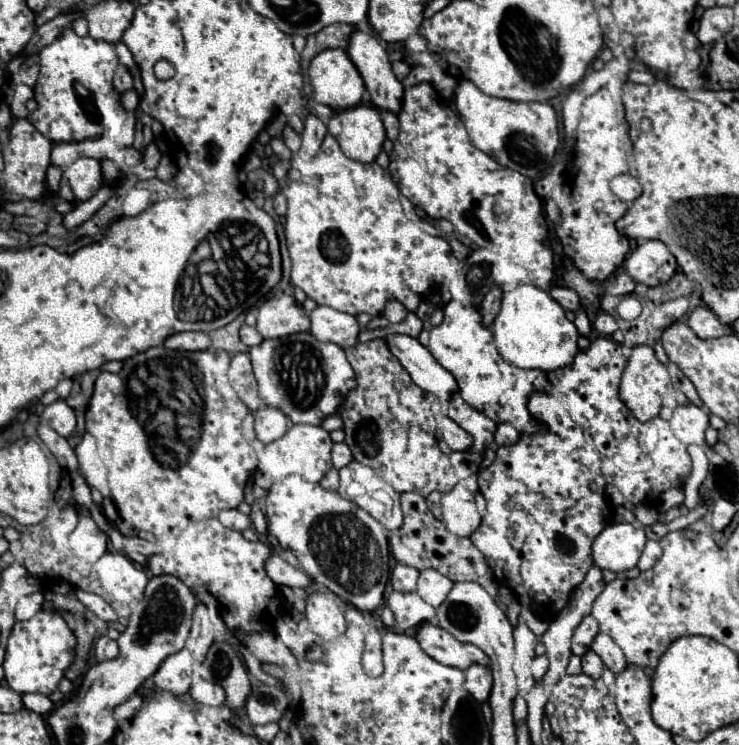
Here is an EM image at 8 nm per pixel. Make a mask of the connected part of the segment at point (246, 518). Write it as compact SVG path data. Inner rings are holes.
M224 509L224 511L220 511L218 519L220 519L220 523L222 523L224 527L236 529L236 531L244 531L244 529L250 527L250 523L252 523L252 521L250 521L250 515L240 513L238 509Z

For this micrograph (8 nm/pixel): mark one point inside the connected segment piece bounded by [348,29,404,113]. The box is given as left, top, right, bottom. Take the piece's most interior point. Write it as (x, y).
(369, 56)

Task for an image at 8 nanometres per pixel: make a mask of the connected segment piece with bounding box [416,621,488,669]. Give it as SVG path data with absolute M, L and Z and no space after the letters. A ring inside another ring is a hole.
M428 621L426 625L418 625L416 639L422 651L428 653L438 663L458 669L466 669L472 663L488 665L488 657L484 655L482 649L470 643L462 643L456 637L450 637L450 633L446 633L446 629L442 629L440 625L432 625Z

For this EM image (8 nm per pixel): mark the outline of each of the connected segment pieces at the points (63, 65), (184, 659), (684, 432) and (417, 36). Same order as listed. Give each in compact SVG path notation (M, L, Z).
M72 27L62 29L62 33L56 37L56 41L40 51L40 75L34 85L34 99L38 107L30 113L28 121L42 133L46 139L60 143L60 141L84 141L84 139L94 139L106 133L106 127L102 123L102 115L108 111L108 117L114 119L114 131L122 135L126 143L134 141L136 135L136 125L138 125L138 115L134 111L128 111L120 103L120 93L114 89L114 69L118 69L118 55L114 45L108 41L98 41L90 35L78 37Z
M182 649L178 653L172 653L166 657L166 661L160 665L160 669L154 673L154 683L160 689L172 691L176 695L182 695L190 689L192 681L192 663L194 659L190 657L188 649Z
M692 403L678 405L670 419L670 427L684 445L692 445L692 443L702 445L704 431L708 427L708 415L704 409L696 407Z
M414 33L408 41L406 41L406 49L416 53L416 51L426 51L426 37L422 37L422 33Z

